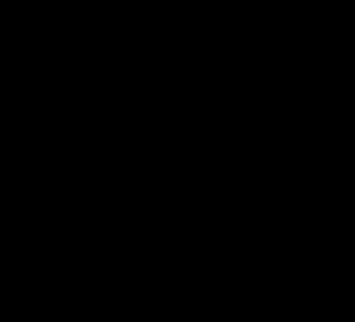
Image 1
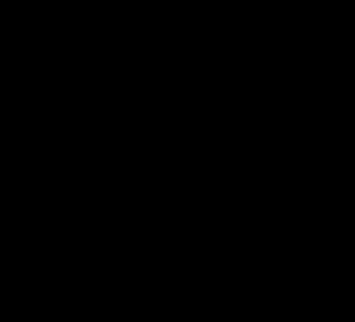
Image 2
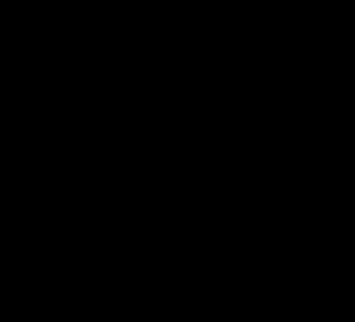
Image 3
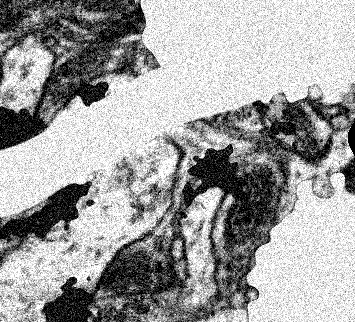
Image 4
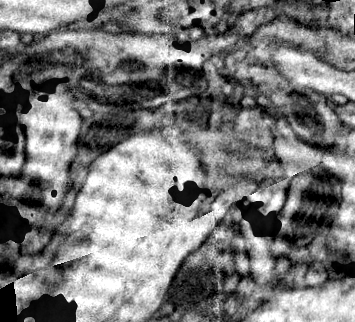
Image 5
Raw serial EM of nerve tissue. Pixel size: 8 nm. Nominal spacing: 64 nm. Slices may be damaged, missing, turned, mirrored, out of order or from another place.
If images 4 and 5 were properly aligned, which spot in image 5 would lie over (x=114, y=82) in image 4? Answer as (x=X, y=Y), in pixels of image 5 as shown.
(x=143, y=148)

